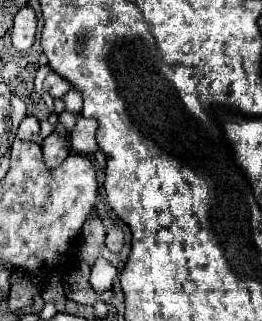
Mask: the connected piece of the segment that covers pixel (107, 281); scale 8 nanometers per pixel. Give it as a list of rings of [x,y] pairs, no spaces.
[[[99,258],[99,260],[95,262],[95,266],[91,268],[89,284],[91,284],[91,288],[93,288],[95,292],[105,292],[105,290],[111,290],[115,276],[117,276],[117,268],[115,268],[111,262]]]

